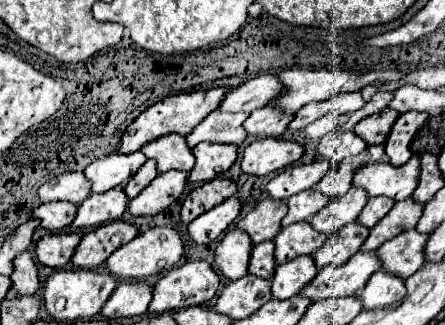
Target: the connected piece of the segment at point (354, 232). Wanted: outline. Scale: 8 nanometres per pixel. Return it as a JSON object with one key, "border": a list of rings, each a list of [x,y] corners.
{"border":[[[357,222],[343,226],[339,232],[329,236],[325,244],[313,254],[315,266],[325,268],[325,266],[345,264],[353,254],[359,252],[367,236],[369,236],[369,230],[365,226],[359,226]]]}

